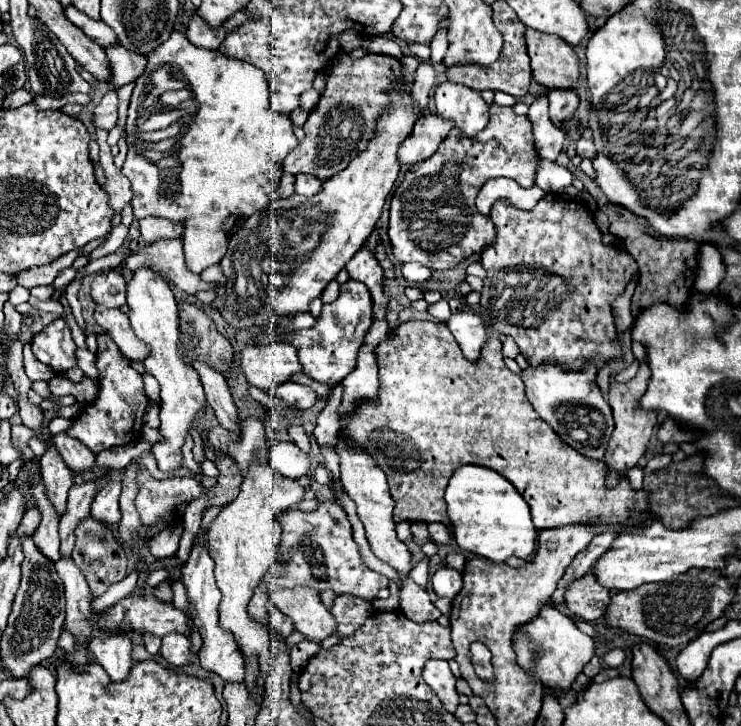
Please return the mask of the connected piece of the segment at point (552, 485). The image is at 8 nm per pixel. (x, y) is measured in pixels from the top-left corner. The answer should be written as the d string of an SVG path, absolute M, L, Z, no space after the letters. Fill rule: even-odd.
M407 321L407 323L401 323L397 333L391 335L385 343L381 343L377 347L377 363L379 363L379 399L377 401L369 401L369 403L363 403L357 413L353 413L349 419L347 419L347 429L349 429L349 435L361 445L365 445L369 449L369 453L373 455L373 459L377 461L377 465L385 471L387 475L387 483L389 483L389 493L395 501L395 509L393 509L393 519L395 523L399 521L409 521L409 523L417 523L417 521L423 521L423 523L445 523L449 527L449 531L453 531L451 523L449 523L449 517L447 517L447 505L445 505L445 499L443 499L443 493L445 493L445 487L447 487L447 481L449 477L453 475L455 469L459 469L461 465L479 465L479 467L487 467L487 469L493 469L497 473L501 473L507 481L513 483L513 487L521 493L521 497L529 503L531 507L531 517L533 517L533 523L537 529L545 529L545 527L565 527L565 525L641 525L645 523L643 521L643 513L651 513L651 505L649 505L649 497L645 493L645 489L641 491L633 491L629 479L625 475L621 475L619 483L613 485L613 487L607 487L605 479L607 479L607 465L605 461L597 461L597 459L589 459L577 451L573 451L573 447L569 447L565 441L561 441L561 437L555 435L555 431L533 411L531 403L527 401L525 397L525 391L523 391L523 381L519 375L511 373L507 369L507 365L503 363L503 353L501 353L501 341L497 337L489 337L485 341L485 347L477 359L477 363L469 363L457 341L453 339L449 327L445 323L435 323L435 321Z

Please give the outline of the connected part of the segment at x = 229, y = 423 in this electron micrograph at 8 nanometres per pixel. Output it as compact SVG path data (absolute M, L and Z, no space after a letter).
M195 361L193 367L199 373L199 379L201 379L205 395L207 395L207 403L213 407L217 421L221 423L221 427L227 427L227 431L237 435L237 431L239 431L239 411L233 403L233 397L229 393L225 377L221 373L213 371L209 365L205 365L201 361Z

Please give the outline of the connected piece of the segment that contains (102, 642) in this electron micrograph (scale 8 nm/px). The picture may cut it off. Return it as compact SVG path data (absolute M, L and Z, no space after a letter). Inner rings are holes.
M97 631L95 637L89 641L89 649L97 657L99 665L107 671L107 675L113 681L125 681L131 667L131 649L133 643L129 635L119 633L119 635L105 635L103 631Z

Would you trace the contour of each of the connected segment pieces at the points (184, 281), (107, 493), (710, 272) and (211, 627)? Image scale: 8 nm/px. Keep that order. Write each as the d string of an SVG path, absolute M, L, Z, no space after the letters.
M159 239L145 249L131 253L127 259L127 269L135 271L137 267L151 267L165 275L179 291L195 295L197 291L213 289L215 283L205 283L199 275L193 275L183 257L183 239Z
M109 481L93 499L91 503L91 517L99 519L105 525L115 525L121 519L119 509L119 495L121 495L121 481Z
M703 243L699 253L699 273L695 279L695 291L703 295L711 295L721 283L723 271L725 271L725 265L715 245Z
M207 533L199 539L199 543L195 545L195 549L191 551L187 563L183 565L181 569L181 581L185 585L185 591L187 591L187 599L189 599L189 615L193 619L193 625L199 629L199 635L203 639L203 645L197 653L199 657L199 665L207 671L213 671L217 673L225 683L235 683L235 681L243 681L243 675L245 675L245 669L243 669L243 655L241 651L237 649L237 641L233 639L231 631L225 631L221 625L219 625L219 599L221 599L221 593L217 591L217 585L215 585L215 577L213 577L213 559L209 557L209 551L207 551Z

